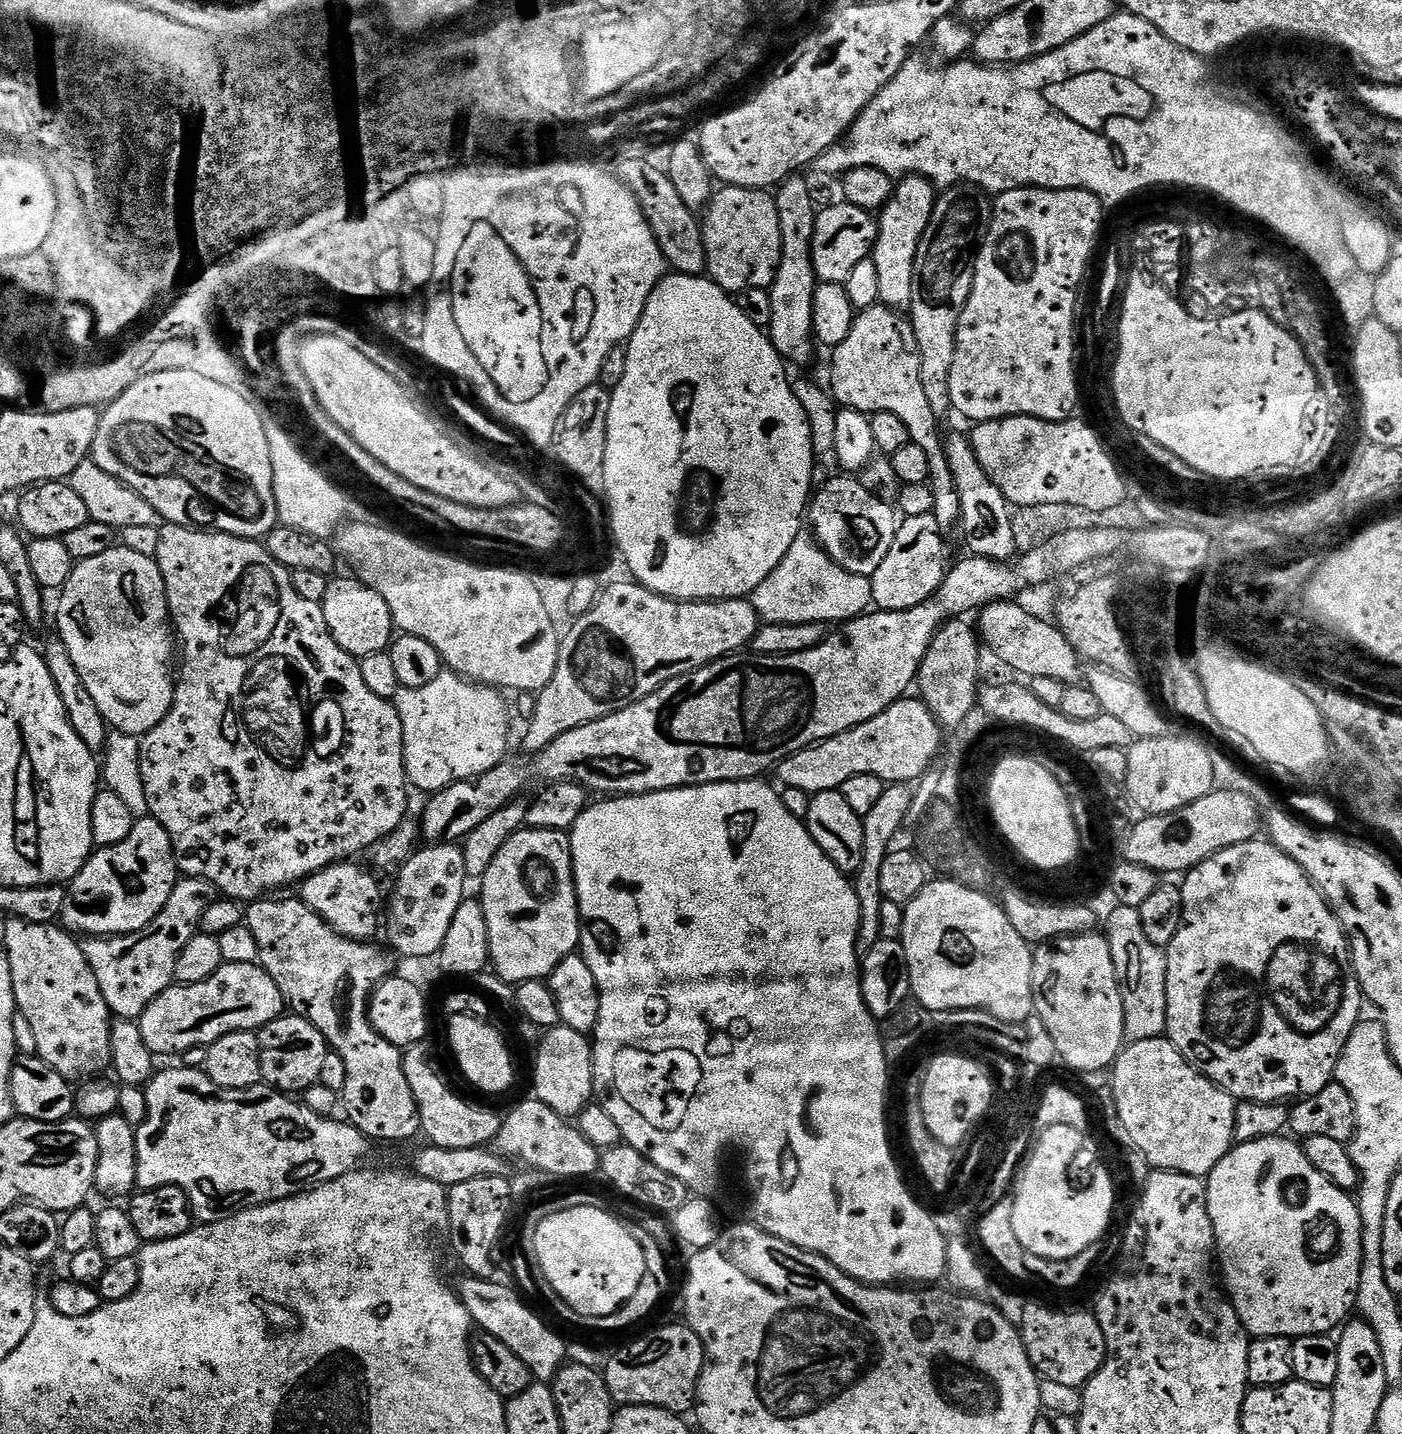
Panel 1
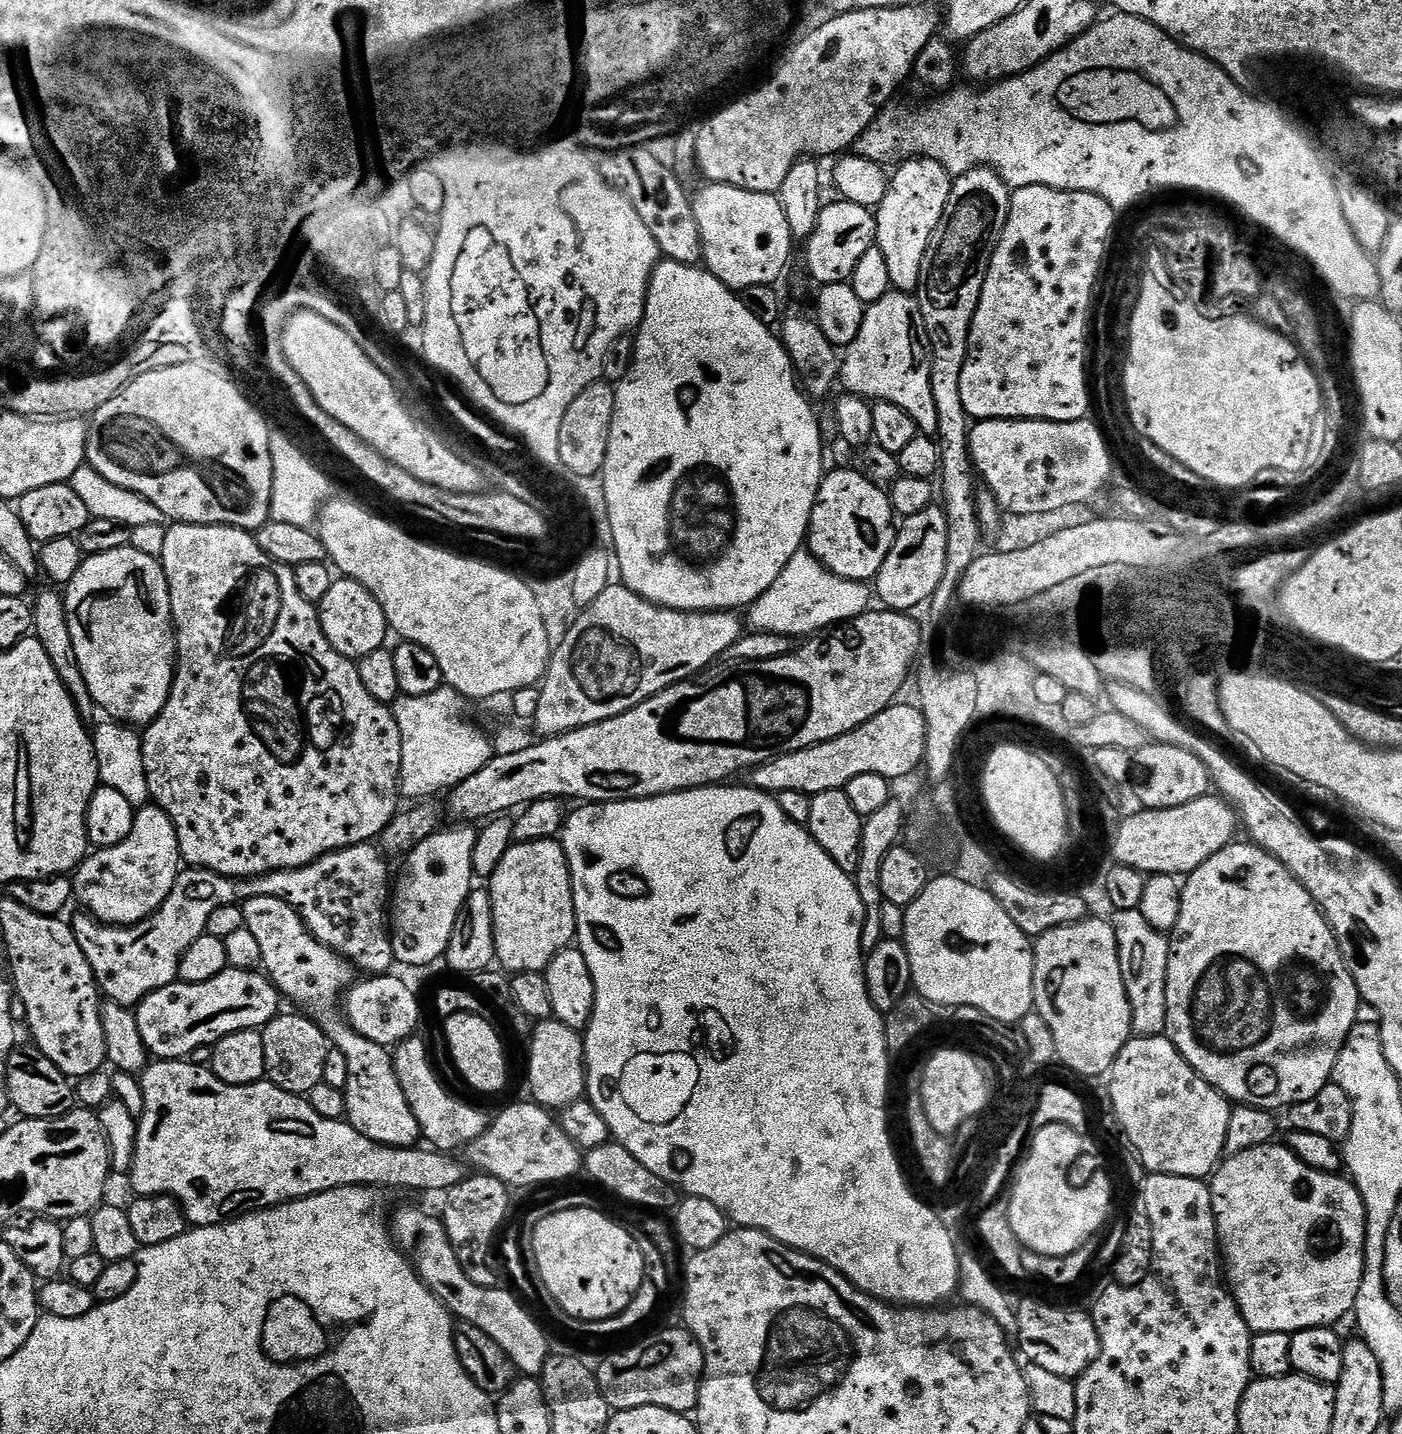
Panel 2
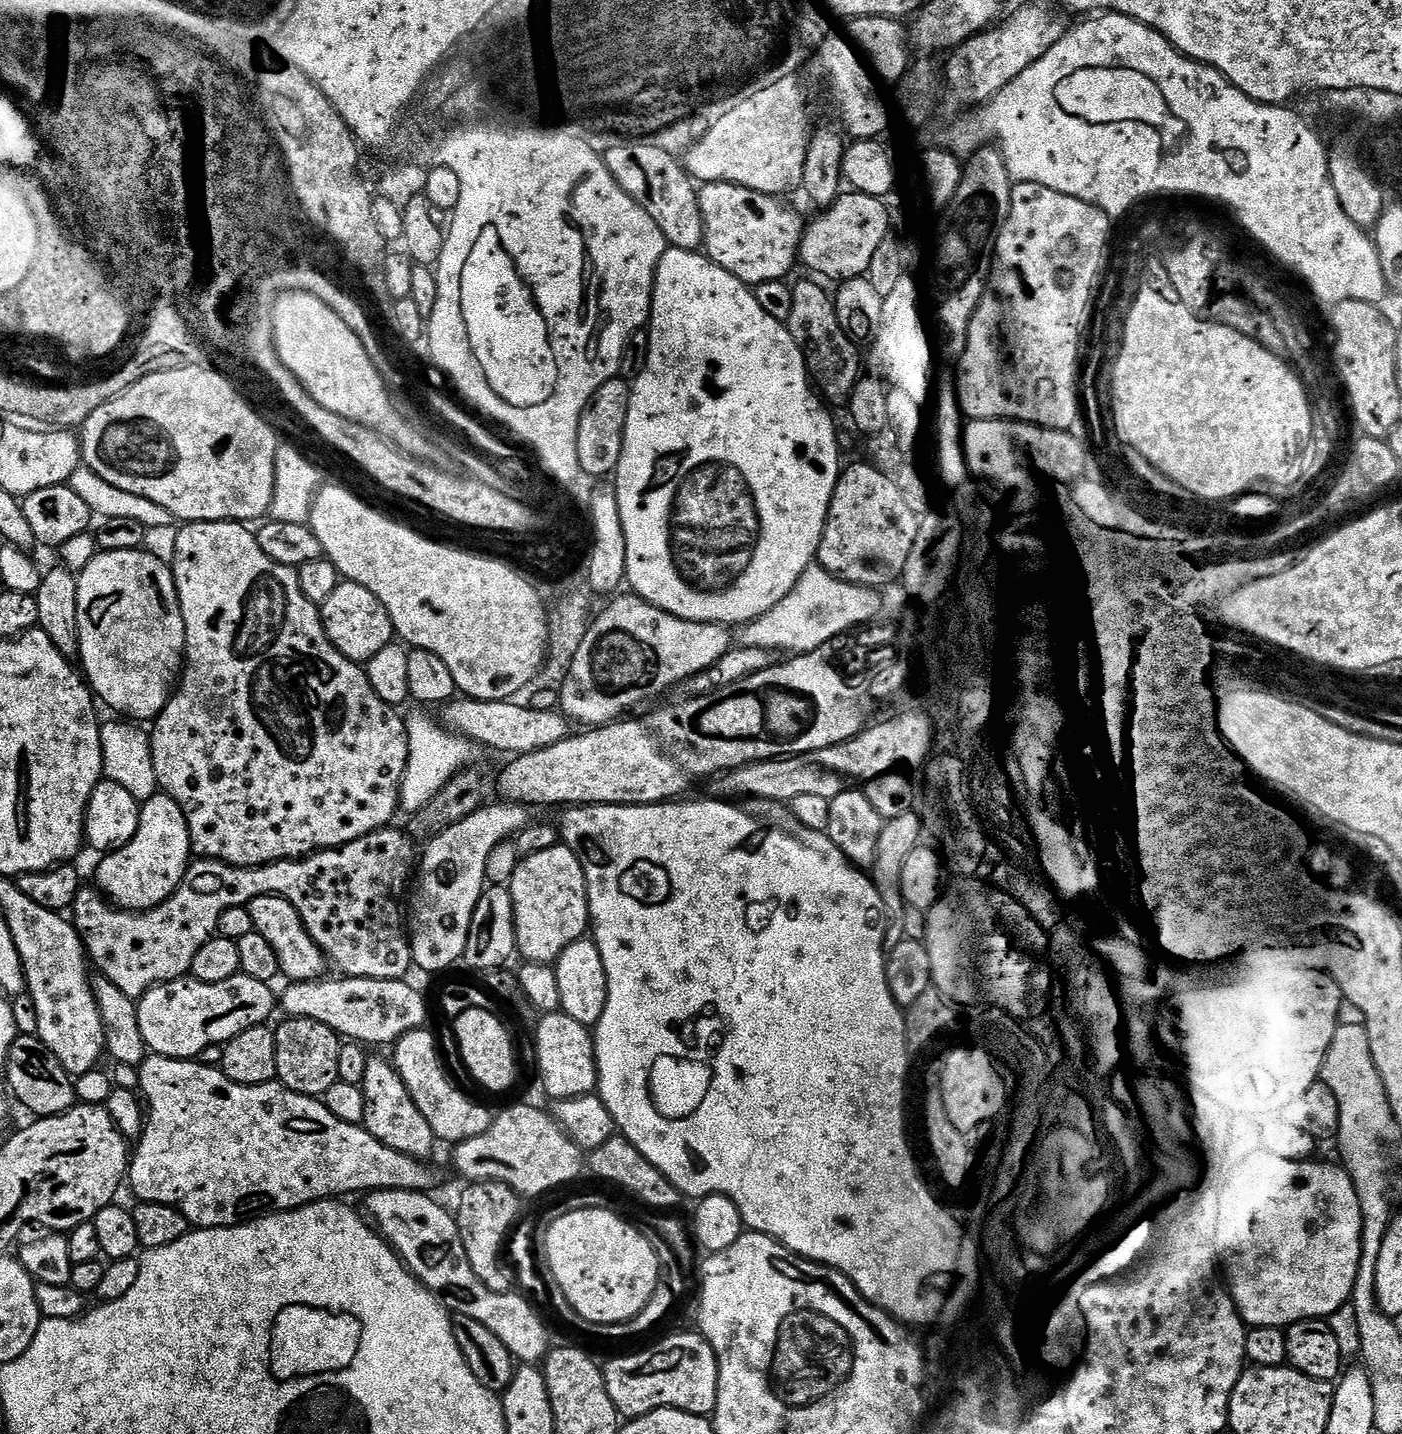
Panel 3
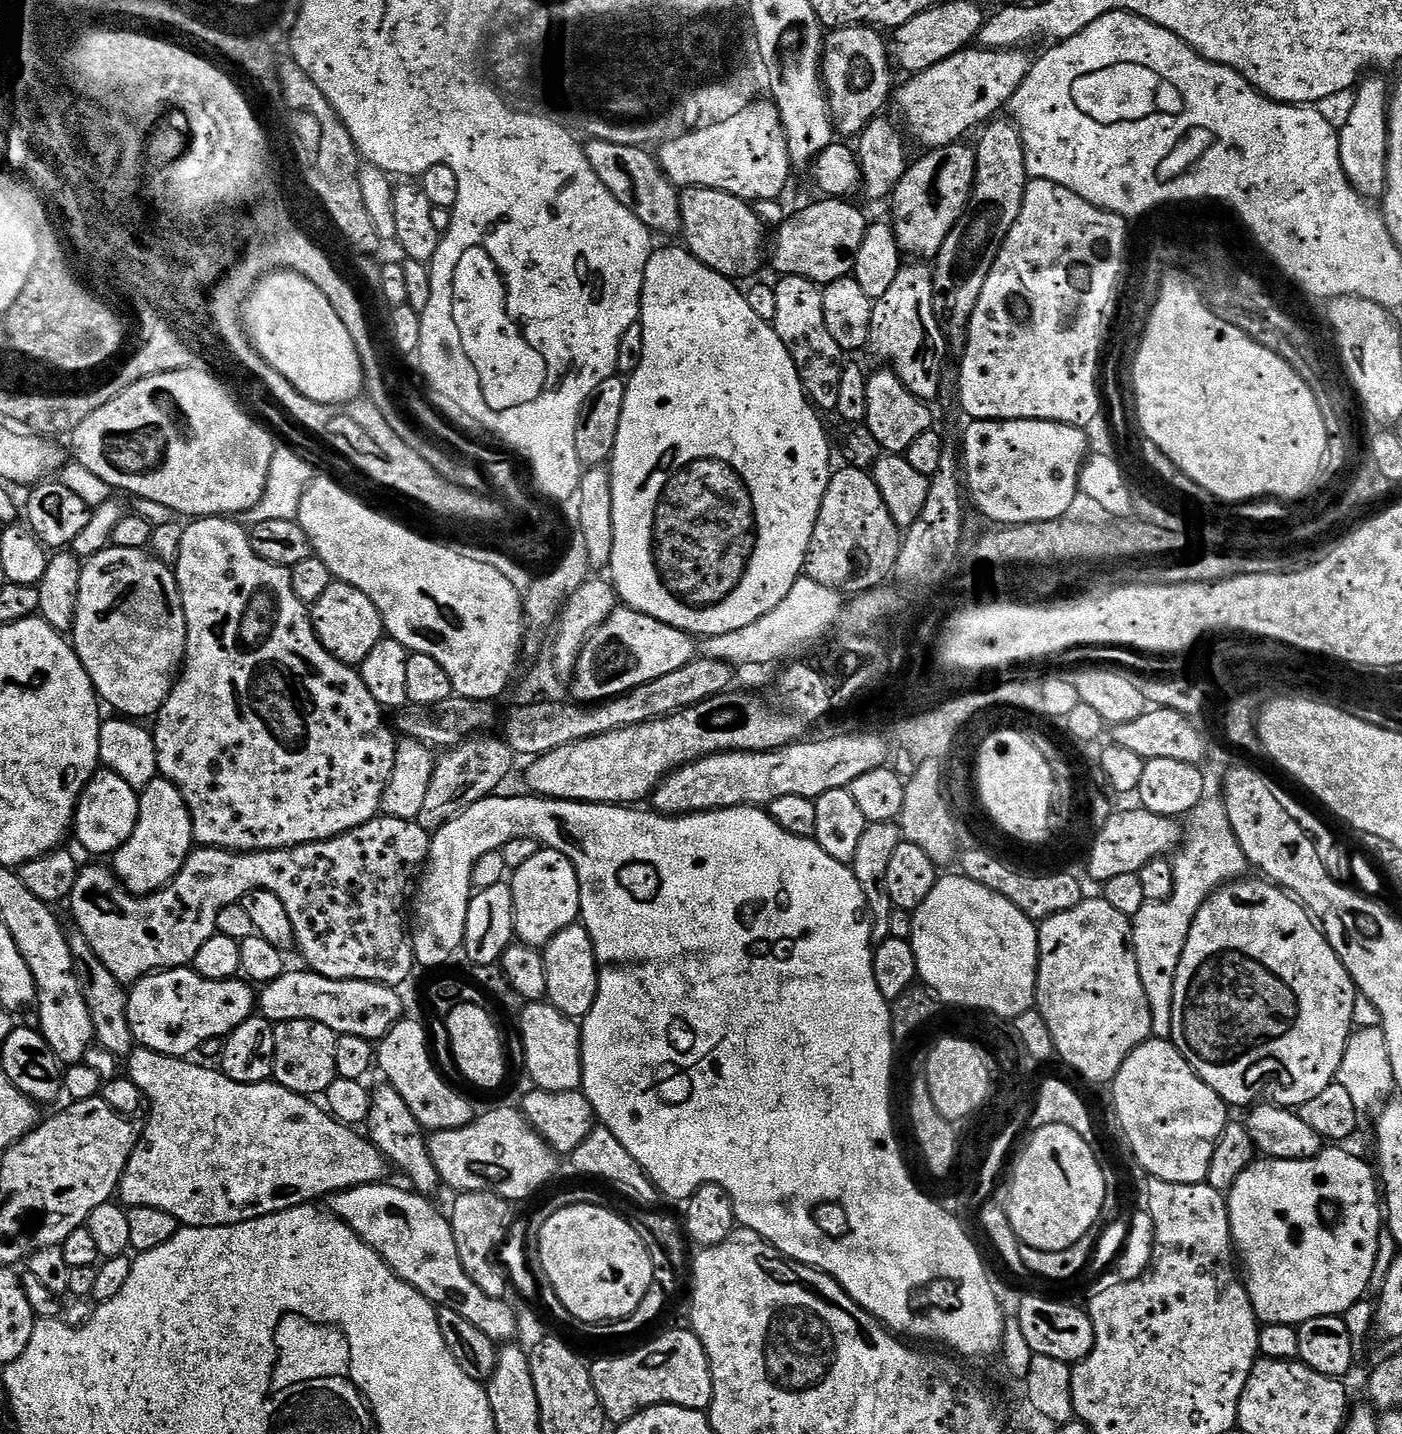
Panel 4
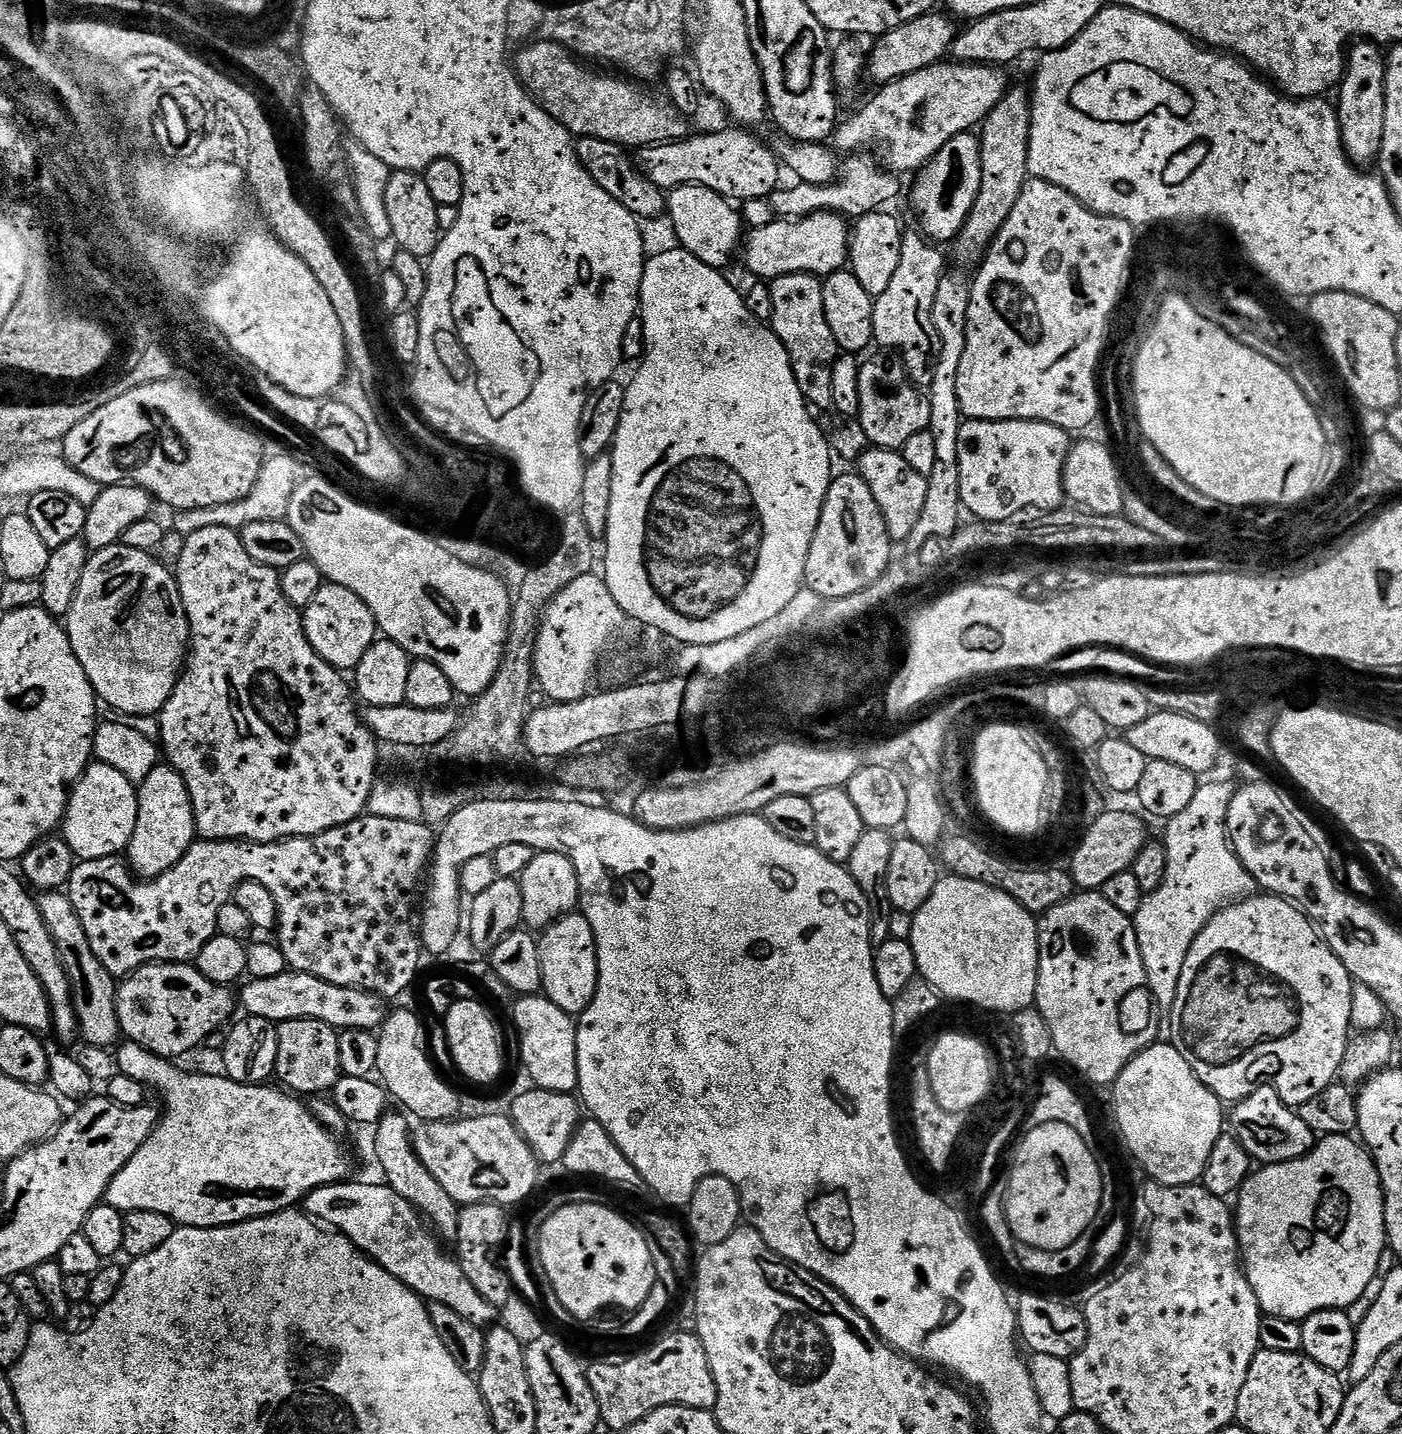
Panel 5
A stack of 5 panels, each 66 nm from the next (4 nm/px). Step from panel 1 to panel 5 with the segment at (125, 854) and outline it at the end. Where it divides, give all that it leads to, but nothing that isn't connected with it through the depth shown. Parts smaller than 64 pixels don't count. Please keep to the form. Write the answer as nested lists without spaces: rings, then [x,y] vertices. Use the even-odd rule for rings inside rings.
[[[157,766],[152,769],[145,780],[138,785],[136,797],[138,798],[138,822],[134,826],[134,834],[126,849],[126,860],[137,877],[153,880],[155,876],[166,874],[166,870],[173,868],[186,854],[186,850],[190,850],[190,846],[196,843],[198,837],[194,806],[182,774],[178,774],[178,770],[174,770],[171,766]]]

